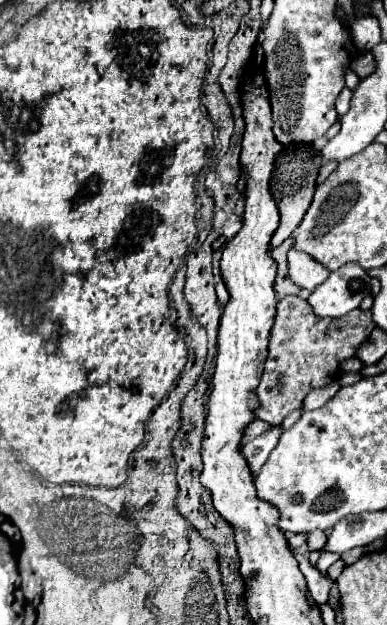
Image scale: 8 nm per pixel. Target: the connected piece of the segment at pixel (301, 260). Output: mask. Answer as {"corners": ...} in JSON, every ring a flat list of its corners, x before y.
{"corners":[[291,248,287,258,289,258,289,278,299,288,313,292,329,276,329,270,325,270,323,264,319,264,317,260,307,256,305,252]]}

